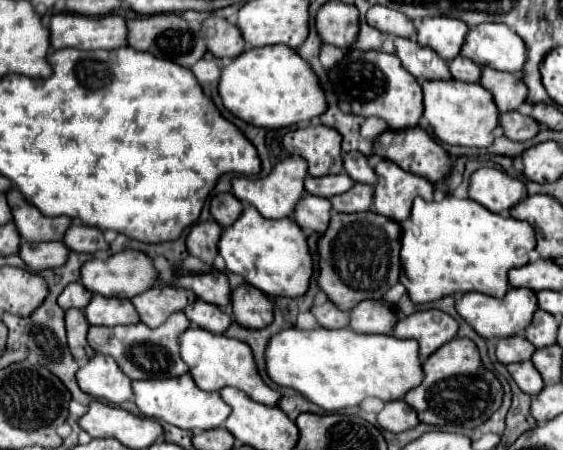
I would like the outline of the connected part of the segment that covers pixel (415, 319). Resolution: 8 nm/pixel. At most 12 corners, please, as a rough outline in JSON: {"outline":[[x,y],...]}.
{"outline":[[442,310],[414,312],[394,326],[414,338],[420,360],[456,336],[458,322]]}

